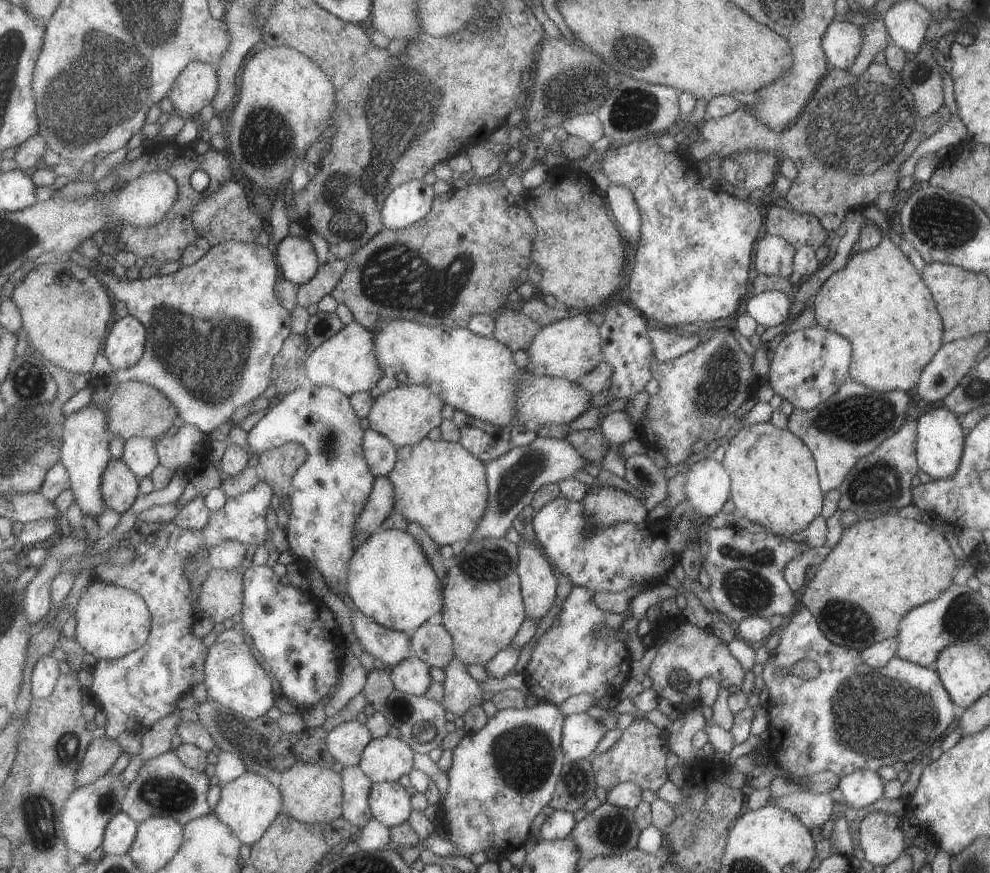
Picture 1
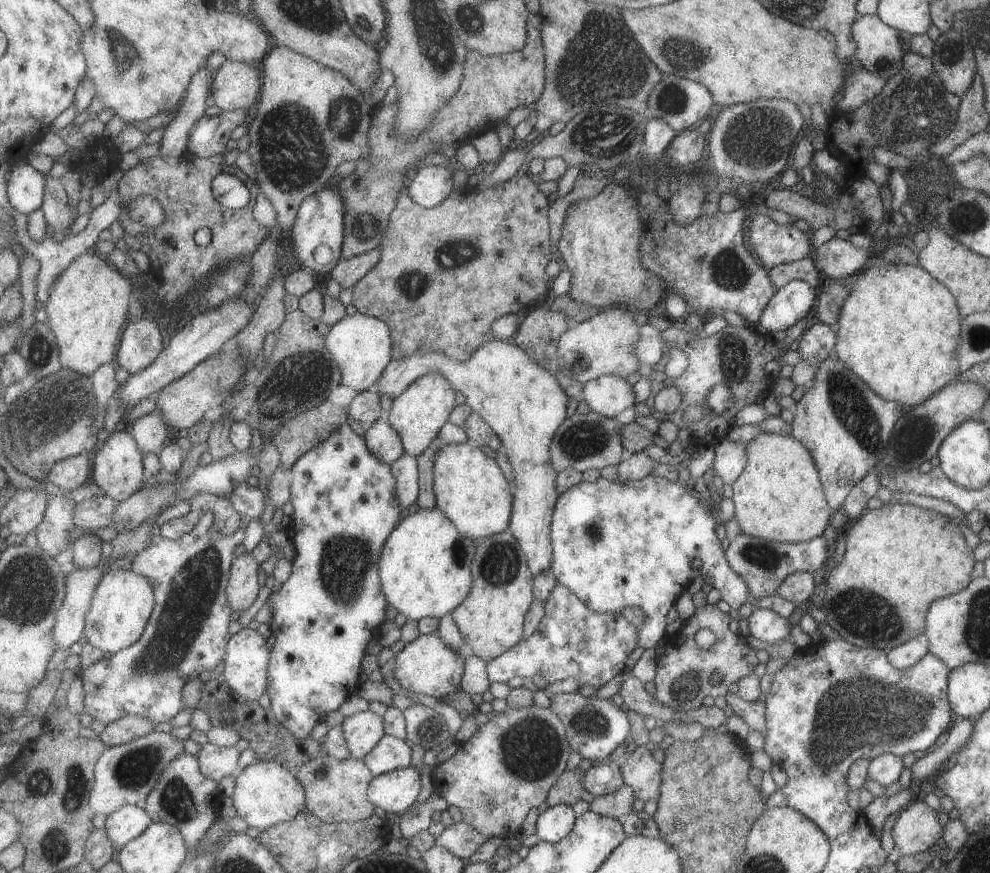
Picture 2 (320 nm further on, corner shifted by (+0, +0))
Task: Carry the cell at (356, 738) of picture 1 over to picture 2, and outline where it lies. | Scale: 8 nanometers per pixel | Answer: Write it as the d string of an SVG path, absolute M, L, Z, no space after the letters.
M373 710L359 711L342 724L352 756L364 759L386 735L385 719Z

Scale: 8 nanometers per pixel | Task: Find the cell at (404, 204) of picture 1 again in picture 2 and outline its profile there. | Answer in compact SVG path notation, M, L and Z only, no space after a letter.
M433 165L420 168L408 186L415 202L425 208L436 207L455 191L453 166Z

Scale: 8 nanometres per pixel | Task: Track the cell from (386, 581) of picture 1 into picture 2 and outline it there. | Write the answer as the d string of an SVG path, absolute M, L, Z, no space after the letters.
M438 506L432 509L420 509L405 517L389 535L380 562L382 585L390 605L398 613L405 613L408 620L417 622L425 617L440 619L447 613L452 613L472 591L474 585L472 566L479 543L480 540L464 535Z

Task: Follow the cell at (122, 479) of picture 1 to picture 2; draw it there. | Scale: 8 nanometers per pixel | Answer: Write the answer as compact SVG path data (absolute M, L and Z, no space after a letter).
M120 427L105 442L101 442L94 462L95 483L111 498L127 500L145 488L147 474L144 465L144 452L131 434L130 428Z

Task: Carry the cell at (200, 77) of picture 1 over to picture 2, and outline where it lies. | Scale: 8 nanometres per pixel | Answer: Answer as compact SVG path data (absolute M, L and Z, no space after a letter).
M227 60L214 74L212 95L223 111L249 110L262 96L260 65Z

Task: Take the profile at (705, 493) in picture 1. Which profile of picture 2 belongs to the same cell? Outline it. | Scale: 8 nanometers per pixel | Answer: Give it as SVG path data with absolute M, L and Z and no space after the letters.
M726 438L714 445L714 460L711 468L721 478L725 486L731 486L741 474L746 463L744 441L728 441Z

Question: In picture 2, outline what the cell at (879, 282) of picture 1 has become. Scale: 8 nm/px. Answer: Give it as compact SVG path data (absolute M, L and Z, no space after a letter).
M919 264L869 265L853 277L852 289L840 308L834 354L883 400L914 407L956 381L960 317L955 297Z

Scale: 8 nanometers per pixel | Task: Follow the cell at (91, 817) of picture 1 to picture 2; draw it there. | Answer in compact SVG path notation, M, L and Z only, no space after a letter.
M155 732L131 742L107 747L96 764L96 787L90 804L97 814L109 816L125 805L146 808L147 797L157 786L168 765L185 753L183 739L173 733Z

